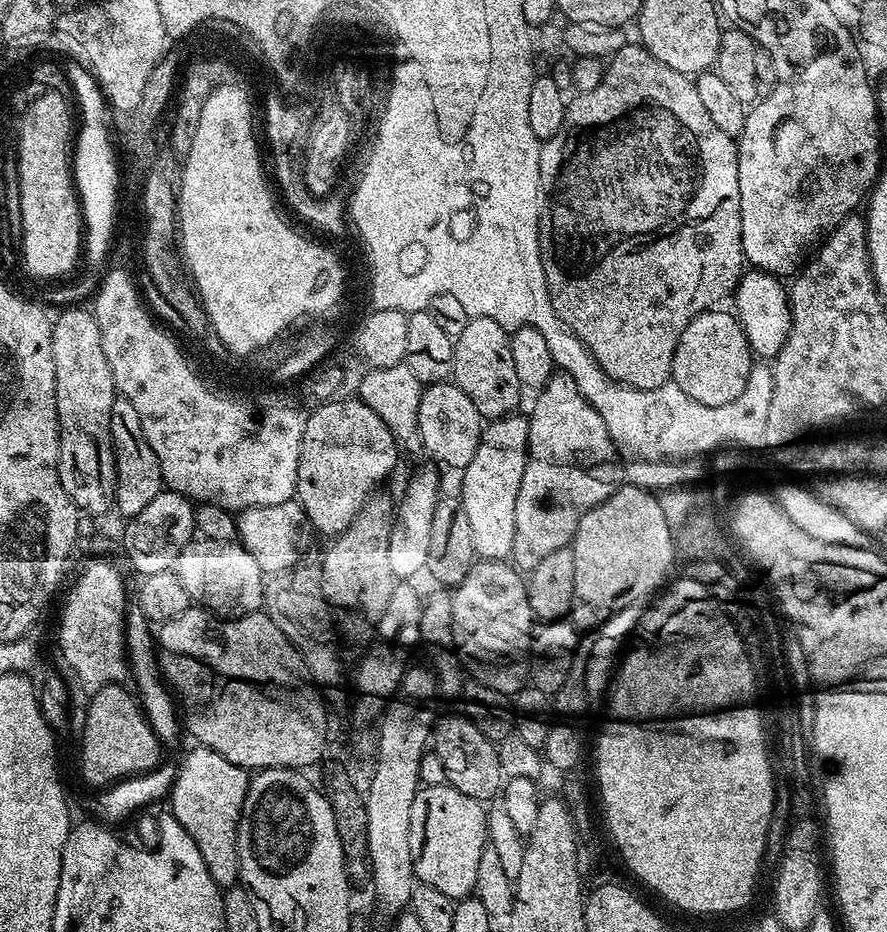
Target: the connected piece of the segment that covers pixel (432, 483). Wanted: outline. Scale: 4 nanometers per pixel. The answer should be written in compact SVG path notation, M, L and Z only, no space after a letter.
M420 468L409 478L408 485L404 488L404 497L398 500L398 507L394 512L386 555L390 574L400 582L411 581L411 576L423 573L428 567L426 553L430 550L431 519L434 518L434 506L442 499L440 476L435 472L437 469L432 468Z

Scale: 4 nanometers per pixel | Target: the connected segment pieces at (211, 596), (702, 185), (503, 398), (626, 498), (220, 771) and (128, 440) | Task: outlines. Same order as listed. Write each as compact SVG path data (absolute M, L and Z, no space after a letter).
M203 538L193 539L180 552L174 571L182 578L182 586L186 586L189 601L215 614L220 618L247 616L249 612L259 612L264 606L264 586L266 573L260 569L258 562L246 551L239 542L214 542Z
M639 42L625 43L624 48L615 52L607 61L602 82L598 82L598 86L594 86L594 90L579 93L575 98L577 100L569 99L567 101L562 126L558 126L558 134L554 134L540 145L540 161L538 162L540 191L546 201L546 214L540 217L540 257L542 258L544 277L548 283L550 302L554 306L554 310L561 322L584 343L586 350L595 358L598 366L602 368L610 379L616 381L617 384L625 384L643 392L654 390L658 386L669 383L672 374L672 363L674 362L674 350L678 346L678 338L682 338L682 330L686 330L686 326L690 326L690 322L698 314L715 309L719 305L716 304L719 300L724 300L727 296L729 299L735 293L736 286L746 271L742 242L742 217L739 214L738 150L736 149L736 140L730 134L725 134L710 119L710 113L707 112L706 105L702 102L701 96L698 95L695 79L689 73L670 70L670 66L666 66L666 62L658 62L658 58L654 58L654 54L646 51L644 45Z
M474 316L468 319L465 329L452 342L451 383L457 384L474 402L474 410L485 421L513 415L520 404L522 385L514 371L514 358L510 354L509 333L494 318Z
M629 483L610 494L606 502L594 506L594 510L590 510L590 514L578 522L578 530L574 530L570 547L574 554L574 598L570 620L580 630L596 630L630 602L648 598L667 578L674 563L672 538L666 514L662 514L662 506L645 488L637 488Z
M192 746L184 761L179 761L176 779L171 786L170 815L178 818L182 830L194 838L194 846L198 846L198 854L202 854L210 878L214 878L221 890L233 887L240 875L236 831L249 779L245 769L222 758L222 754L203 746Z
M117 395L114 406L110 406L110 438L112 449L116 455L116 503L115 511L121 512L124 518L139 514L149 502L162 490L158 458L154 458L154 450L150 450L150 442L146 442L146 434L142 434L142 421L134 410L133 404L125 396Z

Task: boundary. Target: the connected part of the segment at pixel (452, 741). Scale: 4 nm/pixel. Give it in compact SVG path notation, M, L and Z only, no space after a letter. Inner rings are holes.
M462 714L444 716L435 721L430 732L431 747L436 747L436 760L444 771L443 779L454 790L481 802L488 802L492 795L502 788L502 775L499 768L497 745L474 726Z

